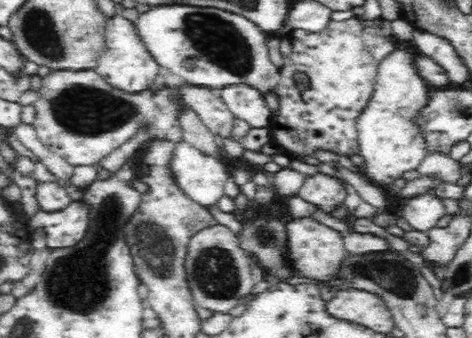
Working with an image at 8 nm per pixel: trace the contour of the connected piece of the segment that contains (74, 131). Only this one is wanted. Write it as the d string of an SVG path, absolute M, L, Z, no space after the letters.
M95 69L72 72L72 70L52 72L41 78L42 87L39 89L35 106L36 120L33 126L38 132L39 139L70 166L90 166L100 162L104 156L108 156L121 144L130 140L144 124L151 126L151 133L167 141L180 142L183 140L180 128L176 124L176 105L168 96L168 89L164 88L152 94L152 90L144 93L128 94L114 89L102 80Z

